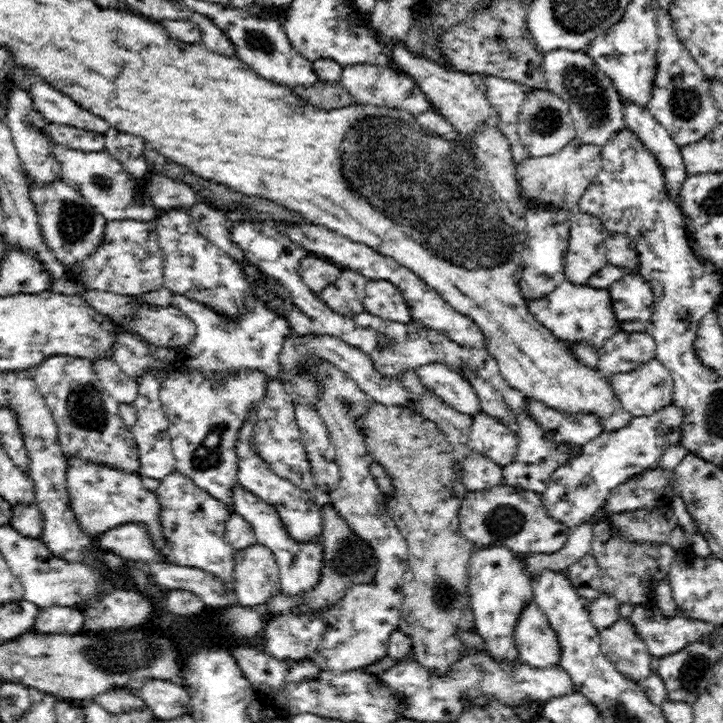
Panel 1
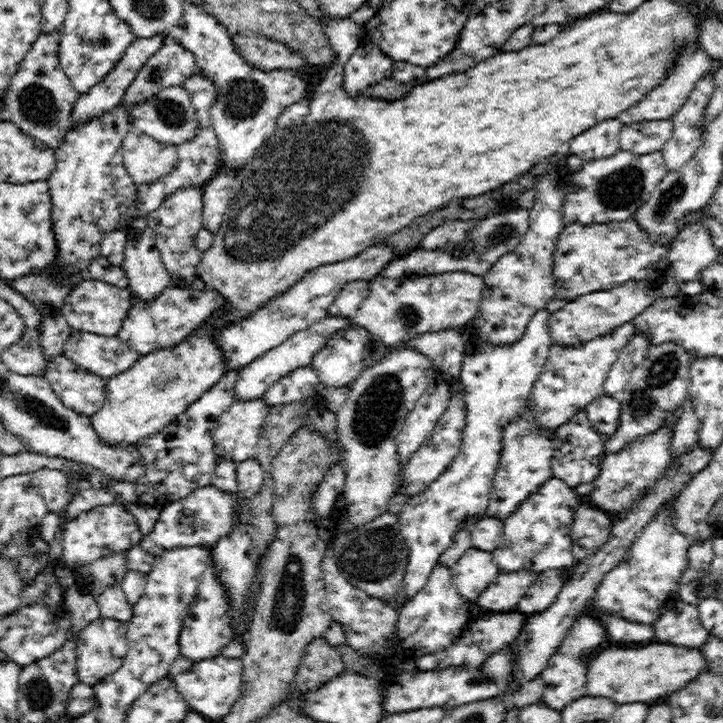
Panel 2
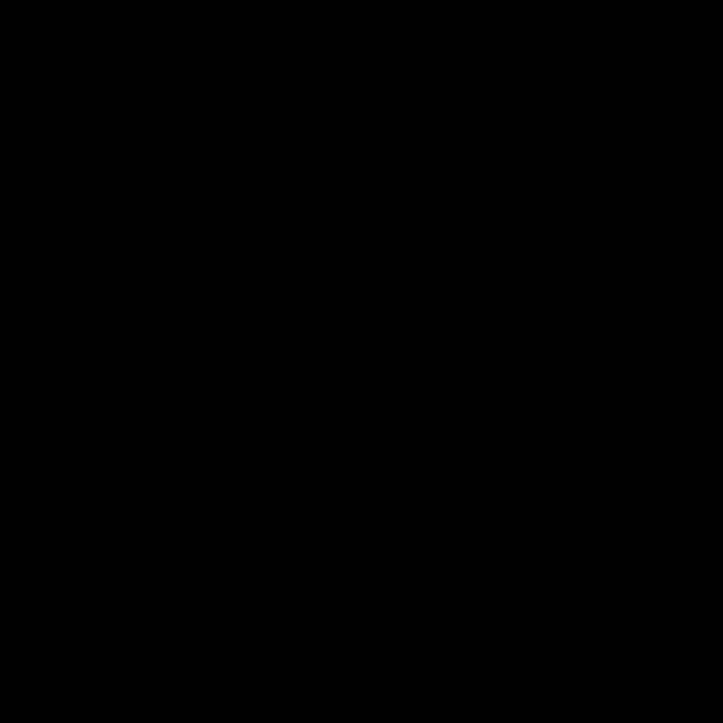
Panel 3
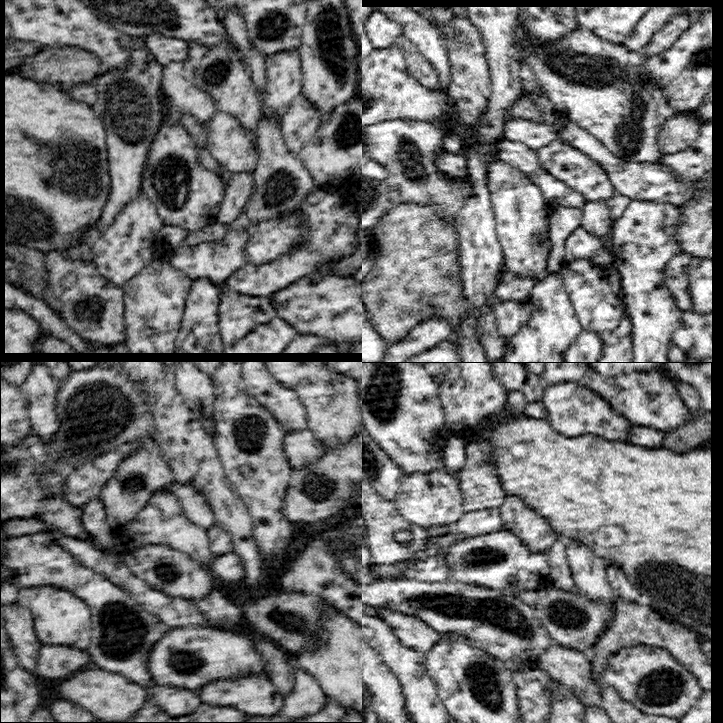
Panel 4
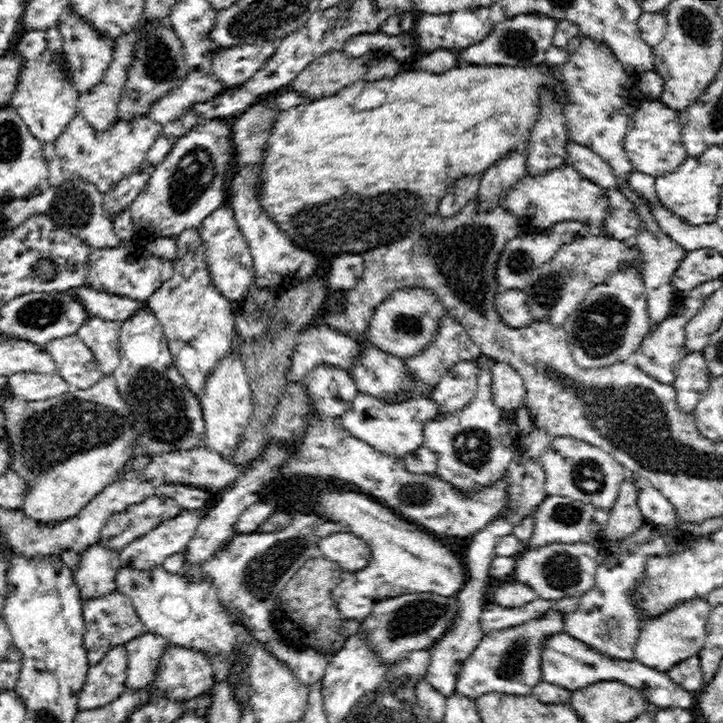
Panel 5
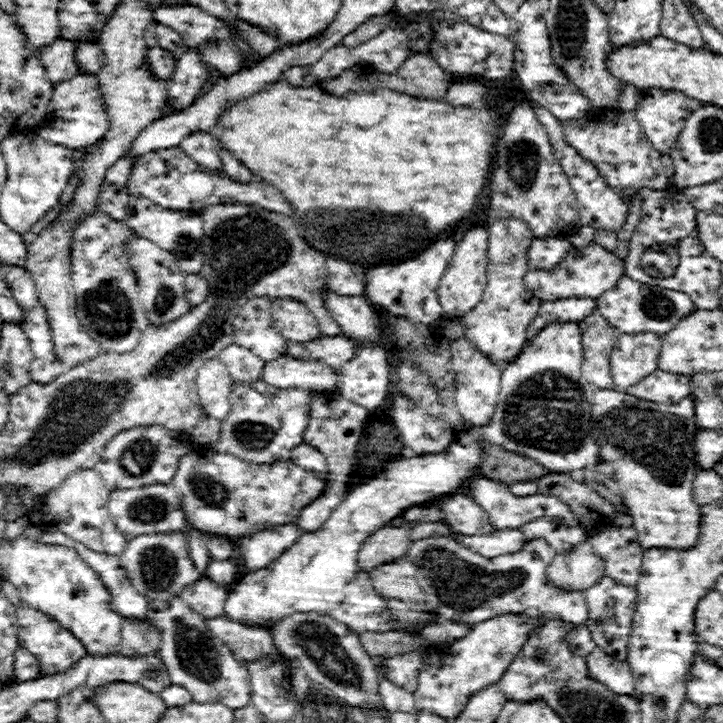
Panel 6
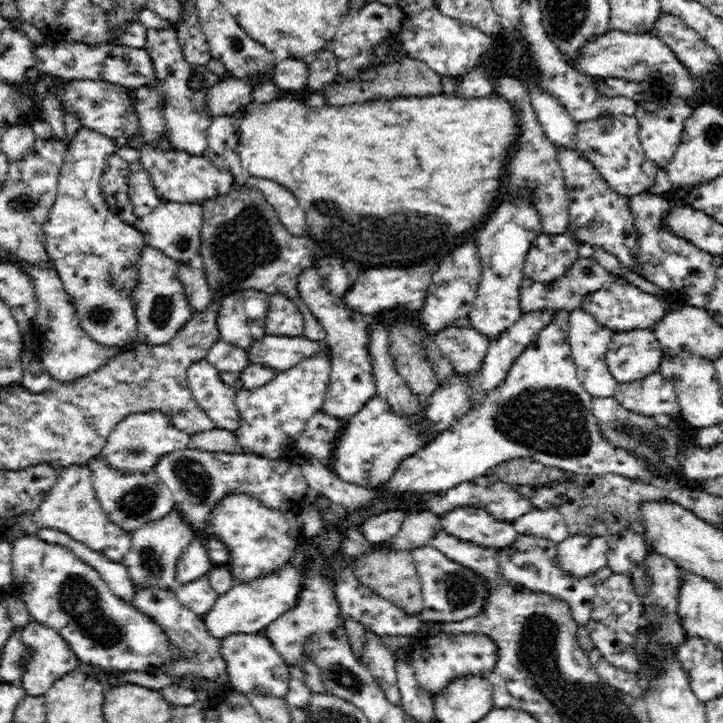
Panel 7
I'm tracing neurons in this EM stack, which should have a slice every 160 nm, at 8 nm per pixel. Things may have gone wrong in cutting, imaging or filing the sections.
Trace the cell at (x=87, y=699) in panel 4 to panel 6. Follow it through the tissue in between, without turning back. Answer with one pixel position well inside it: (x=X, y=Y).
(x=126, y=707)

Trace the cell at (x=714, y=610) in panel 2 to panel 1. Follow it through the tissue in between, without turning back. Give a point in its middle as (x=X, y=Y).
(x=13, y=619)

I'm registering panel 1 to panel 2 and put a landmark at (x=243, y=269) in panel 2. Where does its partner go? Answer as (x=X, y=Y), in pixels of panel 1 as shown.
(x=479, y=269)

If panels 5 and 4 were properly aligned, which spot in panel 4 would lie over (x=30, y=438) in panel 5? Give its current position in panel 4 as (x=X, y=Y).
(x=666, y=97)

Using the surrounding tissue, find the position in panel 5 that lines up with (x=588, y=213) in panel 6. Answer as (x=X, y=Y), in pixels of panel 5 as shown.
(x=122, y=217)

